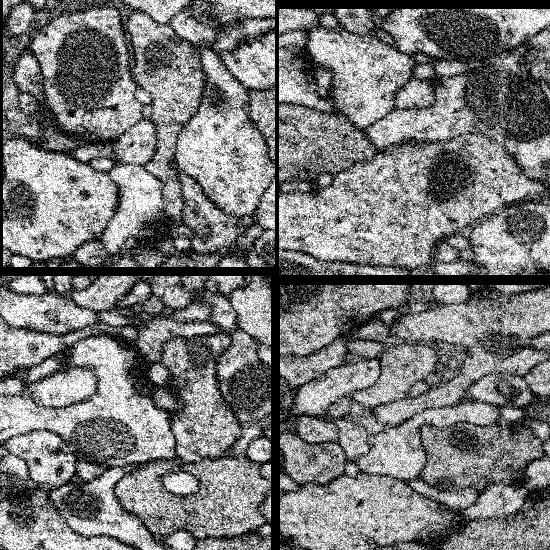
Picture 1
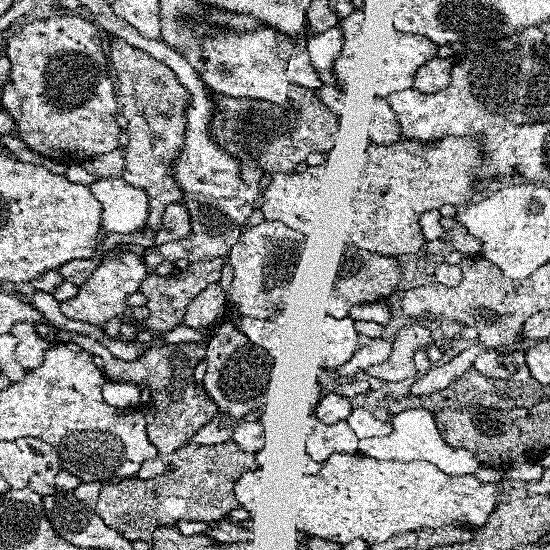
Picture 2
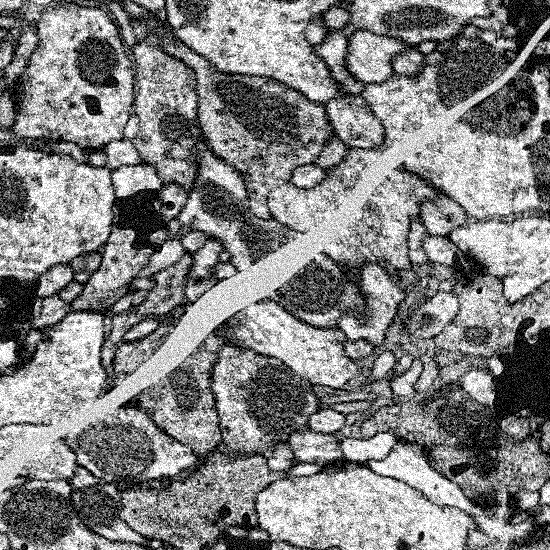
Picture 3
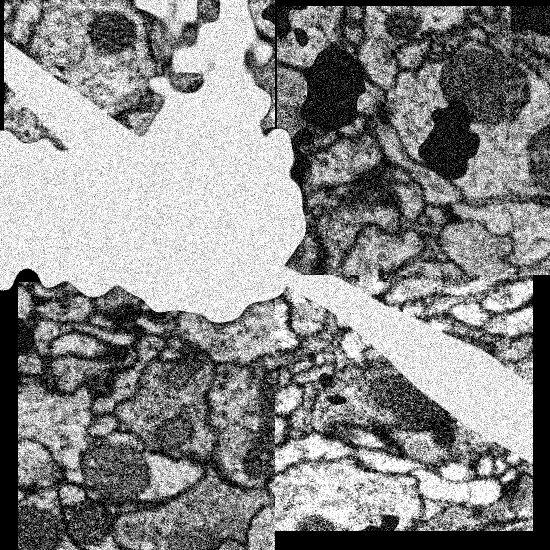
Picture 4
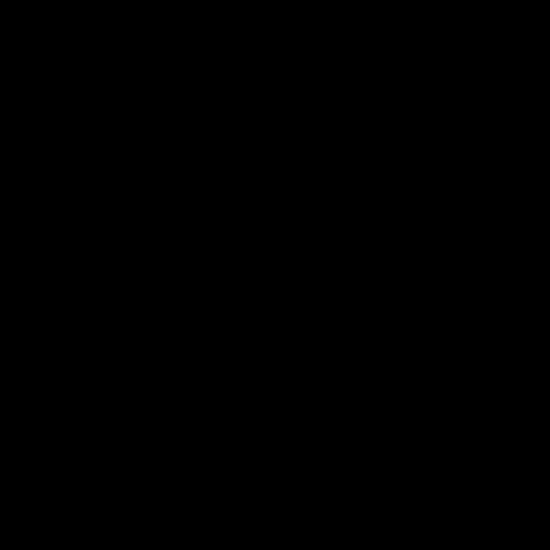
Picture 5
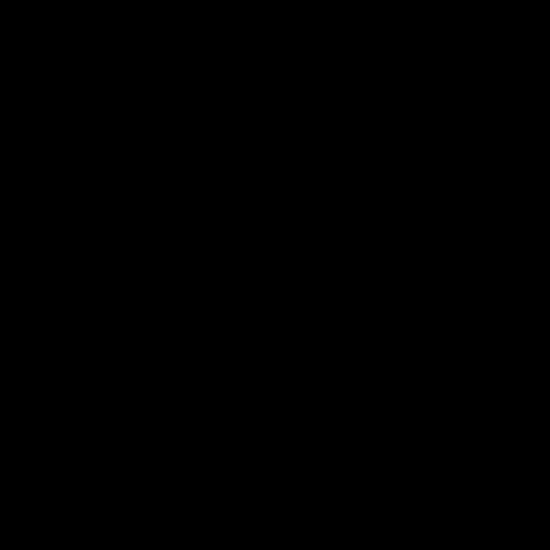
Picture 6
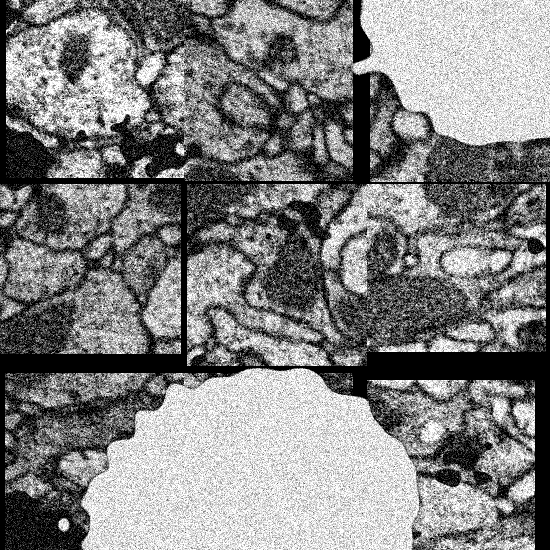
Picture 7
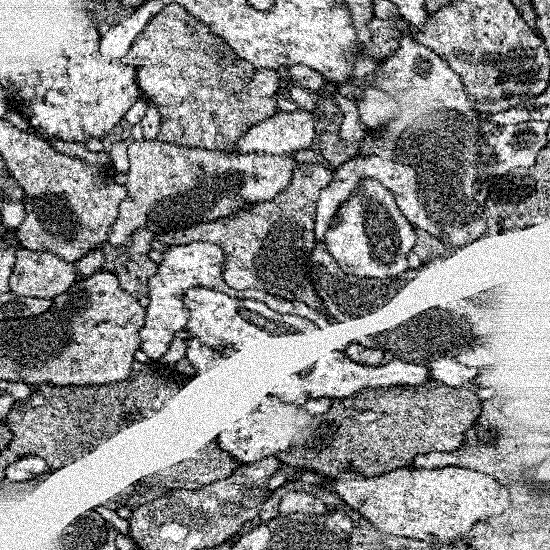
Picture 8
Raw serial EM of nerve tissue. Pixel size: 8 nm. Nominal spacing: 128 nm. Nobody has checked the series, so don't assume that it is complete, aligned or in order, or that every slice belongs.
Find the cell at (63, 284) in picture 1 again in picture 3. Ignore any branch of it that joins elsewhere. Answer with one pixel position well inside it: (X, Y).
(54, 280)

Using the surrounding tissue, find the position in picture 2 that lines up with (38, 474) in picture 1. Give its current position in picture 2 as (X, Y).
(28, 484)

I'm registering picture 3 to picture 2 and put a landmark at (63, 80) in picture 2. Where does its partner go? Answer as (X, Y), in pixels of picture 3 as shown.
(87, 69)

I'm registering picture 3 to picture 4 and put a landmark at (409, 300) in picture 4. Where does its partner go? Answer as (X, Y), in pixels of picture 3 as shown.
(424, 359)

